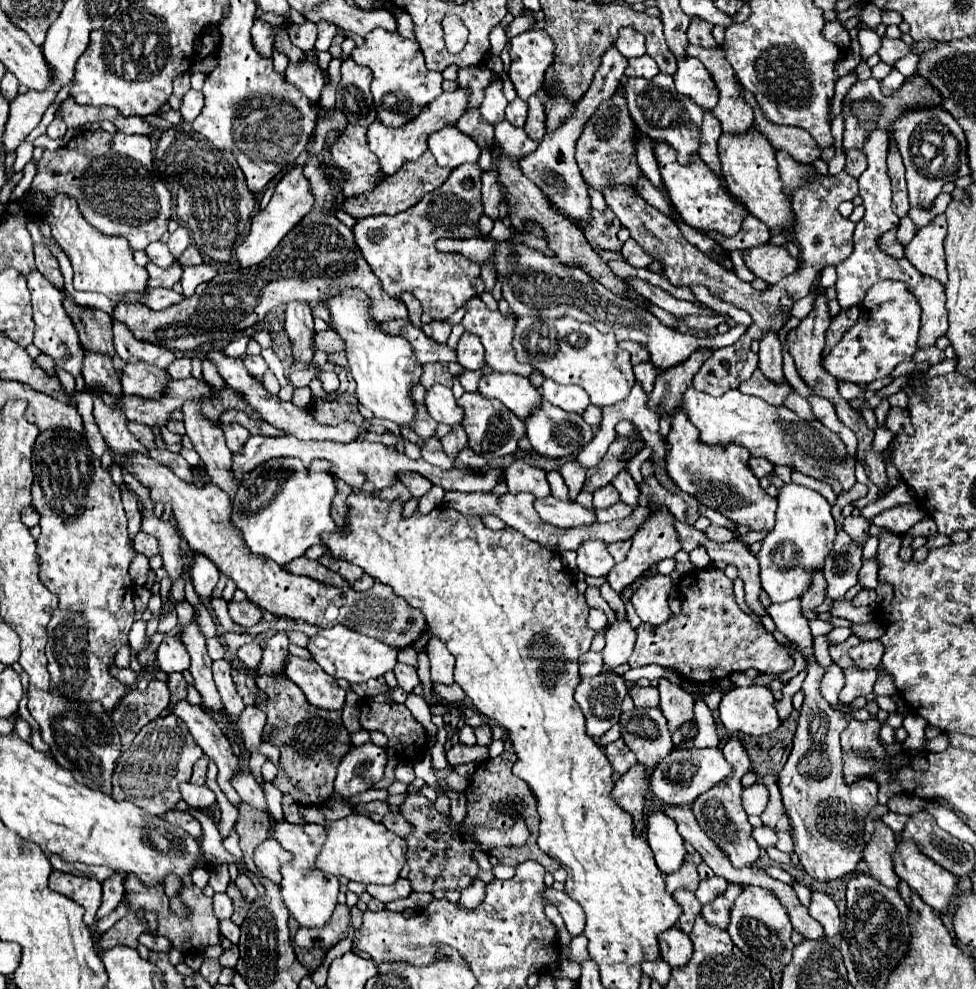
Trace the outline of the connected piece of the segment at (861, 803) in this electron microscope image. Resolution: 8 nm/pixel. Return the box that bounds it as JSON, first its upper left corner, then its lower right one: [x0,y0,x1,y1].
[770,598,878,882]

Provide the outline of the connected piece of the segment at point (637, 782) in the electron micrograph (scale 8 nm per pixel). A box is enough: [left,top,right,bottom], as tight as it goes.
[612,762,648,832]

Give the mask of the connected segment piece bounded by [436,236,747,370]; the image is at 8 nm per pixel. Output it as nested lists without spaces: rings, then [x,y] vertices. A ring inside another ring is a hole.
[[[490,236],[478,238],[444,238],[436,242],[436,248],[444,254],[460,254],[476,264],[494,262],[496,266],[496,280],[502,282],[502,298],[510,304],[516,316],[540,316],[540,318],[562,318],[570,316],[580,322],[588,322],[596,326],[600,332],[614,332],[616,340],[634,340],[644,344],[650,350],[650,362],[664,370],[682,364],[688,356],[698,348],[717,350],[734,344],[745,332],[746,327],[736,325],[724,334],[713,337],[697,338],[682,334],[664,326],[654,314],[640,308],[630,300],[622,300],[612,294],[608,288],[592,280],[584,270],[570,268],[560,264],[556,258],[546,256],[540,250],[534,250],[526,244],[510,244],[510,242],[494,242]]]

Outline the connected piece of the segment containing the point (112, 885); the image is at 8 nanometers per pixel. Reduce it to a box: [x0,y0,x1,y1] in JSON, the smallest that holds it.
[96,872,126,920]

